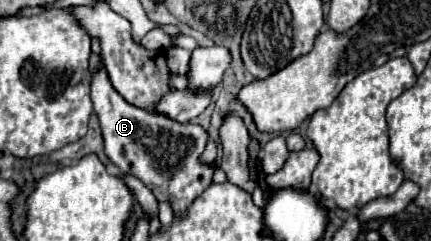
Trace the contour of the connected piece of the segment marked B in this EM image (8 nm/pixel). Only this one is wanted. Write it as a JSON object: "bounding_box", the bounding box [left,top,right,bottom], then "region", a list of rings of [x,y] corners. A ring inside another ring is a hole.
{"bounding_box":[92,65,214,215],"region":[[[104,65],[92,77],[92,103],[104,135],[104,151],[120,167],[122,173],[136,175],[158,201],[170,201],[176,215],[184,215],[186,207],[212,183],[214,169],[200,163],[208,133],[200,125],[176,123],[166,115],[156,115],[126,103],[112,87]]]}

